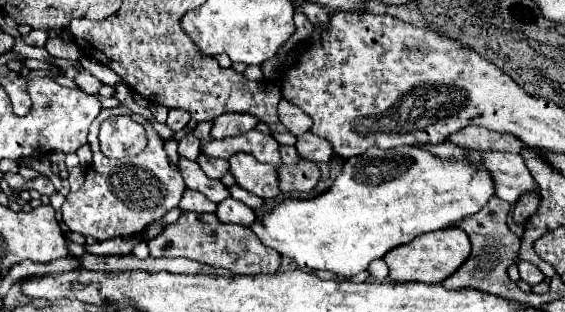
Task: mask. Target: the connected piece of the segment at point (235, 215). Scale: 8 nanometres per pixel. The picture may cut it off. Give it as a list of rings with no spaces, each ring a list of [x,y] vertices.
[[[234,198],[222,200],[222,202],[218,204],[216,216],[218,216],[222,222],[232,222],[232,224],[242,224],[242,226],[248,226],[248,224],[252,224],[252,220],[256,220],[254,210],[248,208],[246,204],[240,204],[240,202],[234,200]]]

